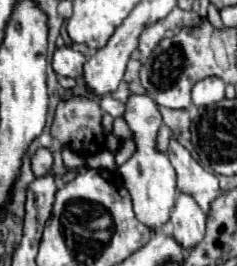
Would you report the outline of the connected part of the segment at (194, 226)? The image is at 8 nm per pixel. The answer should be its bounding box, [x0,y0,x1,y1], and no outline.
[172,194,206,248]

